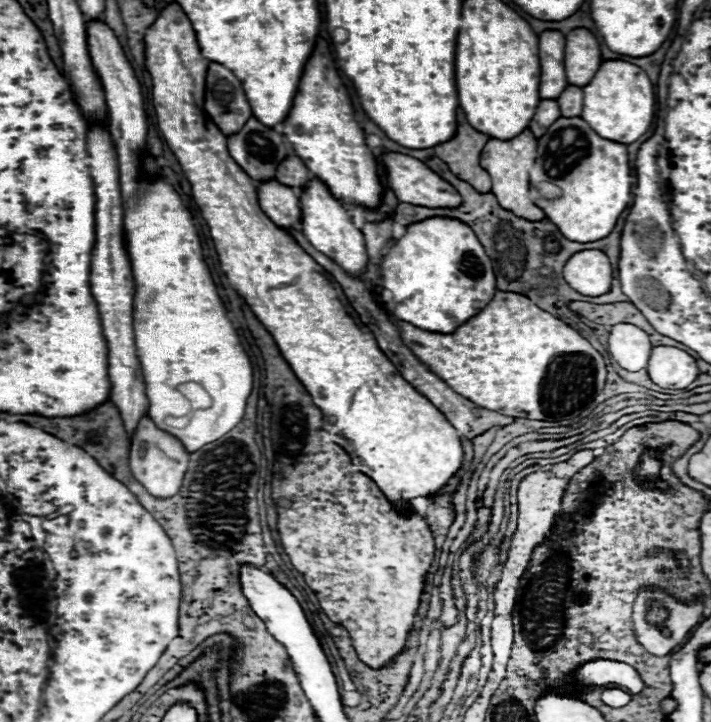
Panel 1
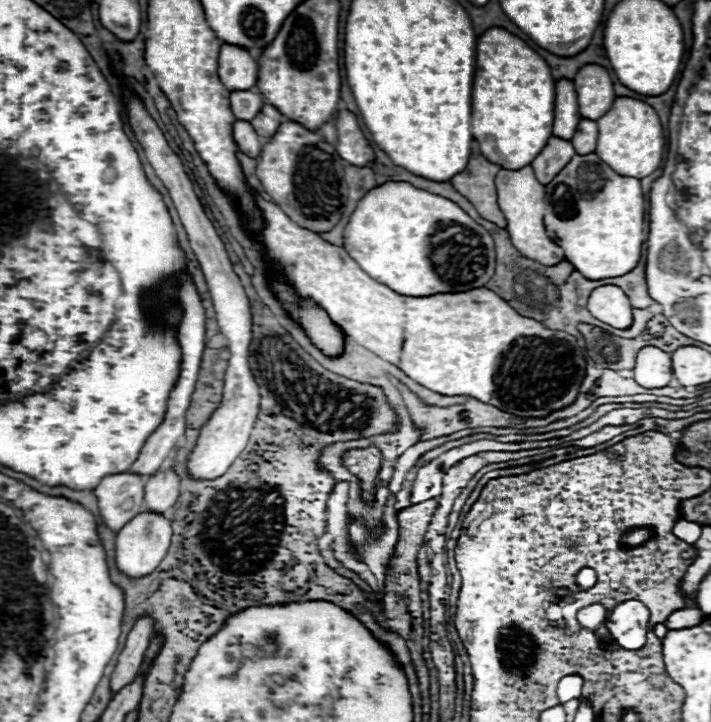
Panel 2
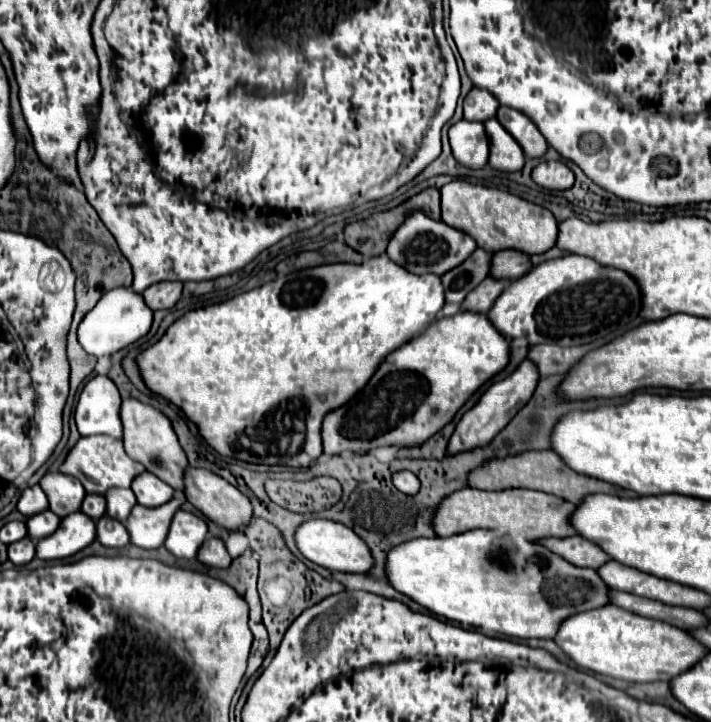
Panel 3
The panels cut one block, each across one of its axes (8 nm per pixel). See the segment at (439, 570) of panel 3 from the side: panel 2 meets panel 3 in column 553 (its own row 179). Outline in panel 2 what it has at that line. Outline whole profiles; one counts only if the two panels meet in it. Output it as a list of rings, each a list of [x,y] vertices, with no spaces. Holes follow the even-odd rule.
[[[594,152],[574,158],[560,170],[558,176],[546,186],[546,208],[544,208],[544,226],[552,240],[564,250],[564,256],[572,266],[590,280],[612,278],[630,272],[642,254],[642,244],[647,238],[649,228],[645,222],[645,200],[640,180],[622,178],[614,174],[606,162],[602,162]]]

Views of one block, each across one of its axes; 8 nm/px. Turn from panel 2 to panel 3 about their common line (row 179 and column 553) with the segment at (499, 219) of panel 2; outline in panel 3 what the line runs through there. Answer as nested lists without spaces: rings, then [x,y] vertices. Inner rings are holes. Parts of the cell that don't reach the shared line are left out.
[[[528,450],[528,452],[520,452],[508,458],[494,458],[484,462],[482,466],[474,468],[468,472],[468,486],[472,488],[480,488],[480,490],[506,490],[506,488],[528,488],[528,490],[540,490],[540,492],[548,492],[554,494],[558,498],[564,498],[566,502],[572,504],[580,504],[580,500],[586,494],[596,494],[596,492],[604,492],[604,494],[628,494],[622,488],[616,488],[608,482],[578,474],[574,470],[570,470],[558,454],[552,454],[552,450]]]

